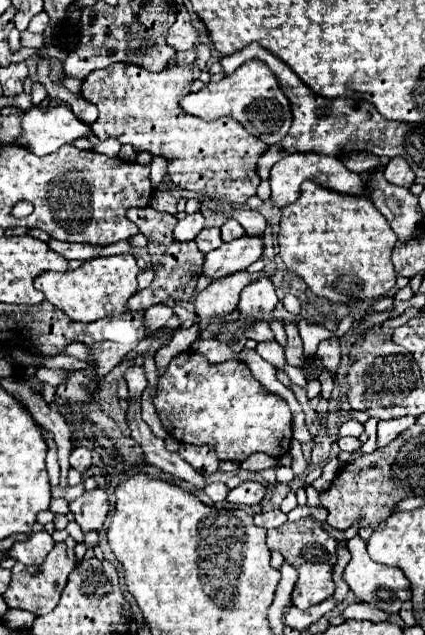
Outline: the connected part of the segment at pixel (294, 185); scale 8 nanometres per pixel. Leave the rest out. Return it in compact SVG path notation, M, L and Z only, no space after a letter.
M292 153L292 155L286 155L282 161L278 161L270 171L270 177L268 177L270 187L272 187L270 201L276 207L284 207L286 203L294 203L294 199L298 197L300 183L306 179L310 179L310 181L326 187L326 189L338 191L338 193L364 195L362 181L358 179L358 175L348 171L338 157L330 157L330 155L322 155L322 153Z

